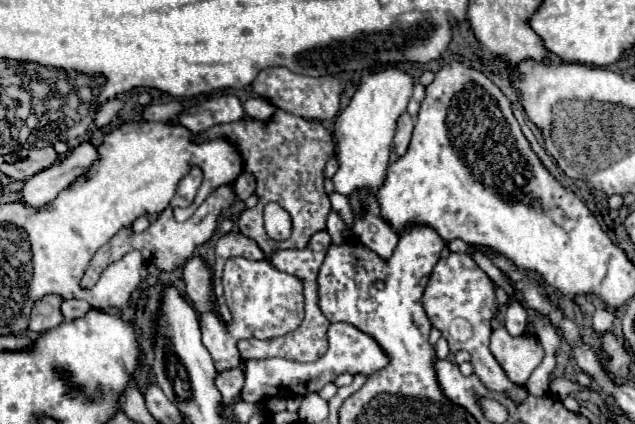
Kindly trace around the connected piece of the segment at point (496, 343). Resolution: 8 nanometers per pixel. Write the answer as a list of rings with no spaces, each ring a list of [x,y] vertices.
[[[496,326],[490,338],[490,352],[506,372],[506,376],[514,382],[524,386],[534,372],[536,366],[540,366],[544,358],[542,344],[534,336],[508,336],[504,326]]]

